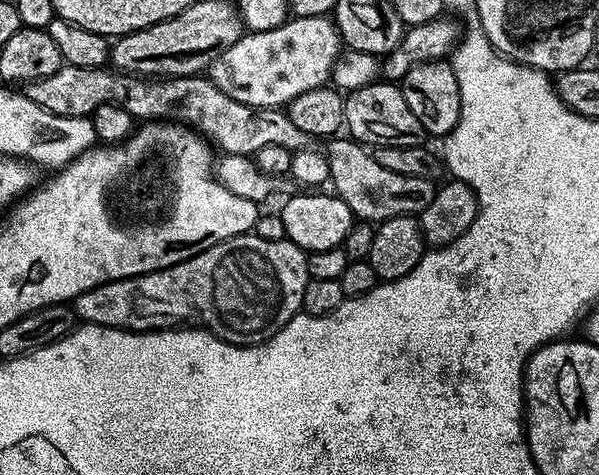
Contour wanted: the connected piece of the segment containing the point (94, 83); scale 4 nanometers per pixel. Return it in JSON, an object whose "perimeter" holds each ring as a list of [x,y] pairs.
{"perimeter":[[[64,64],[54,74],[27,85],[26,94],[30,98],[30,102],[38,102],[38,106],[50,110],[50,114],[59,116],[91,117],[92,113],[98,110],[98,106],[113,103],[122,106],[122,110],[126,110],[140,122],[187,124],[189,128],[199,132],[205,140],[215,145],[221,153],[229,156],[251,157],[258,150],[262,150],[262,146],[286,146],[295,150],[305,147],[310,140],[307,134],[298,130],[298,126],[294,126],[294,122],[290,122],[287,111],[280,108],[251,108],[249,104],[234,102],[234,98],[230,98],[230,94],[222,94],[222,90],[218,90],[218,86],[214,86],[211,78],[204,74],[145,78],[139,74],[125,74],[109,70],[107,67],[83,68]]]}

